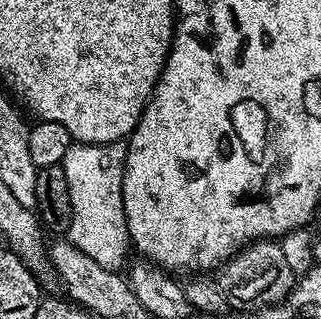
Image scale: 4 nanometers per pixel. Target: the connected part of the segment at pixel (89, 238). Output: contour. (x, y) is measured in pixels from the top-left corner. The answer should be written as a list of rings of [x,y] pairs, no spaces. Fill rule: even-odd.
[[[124,141],[107,144],[74,142],[67,148],[61,161],[71,196],[71,222],[67,241],[79,248],[83,256],[91,256],[95,264],[107,270],[120,271],[125,253],[130,253],[131,250],[127,216],[123,212],[126,149]]]

